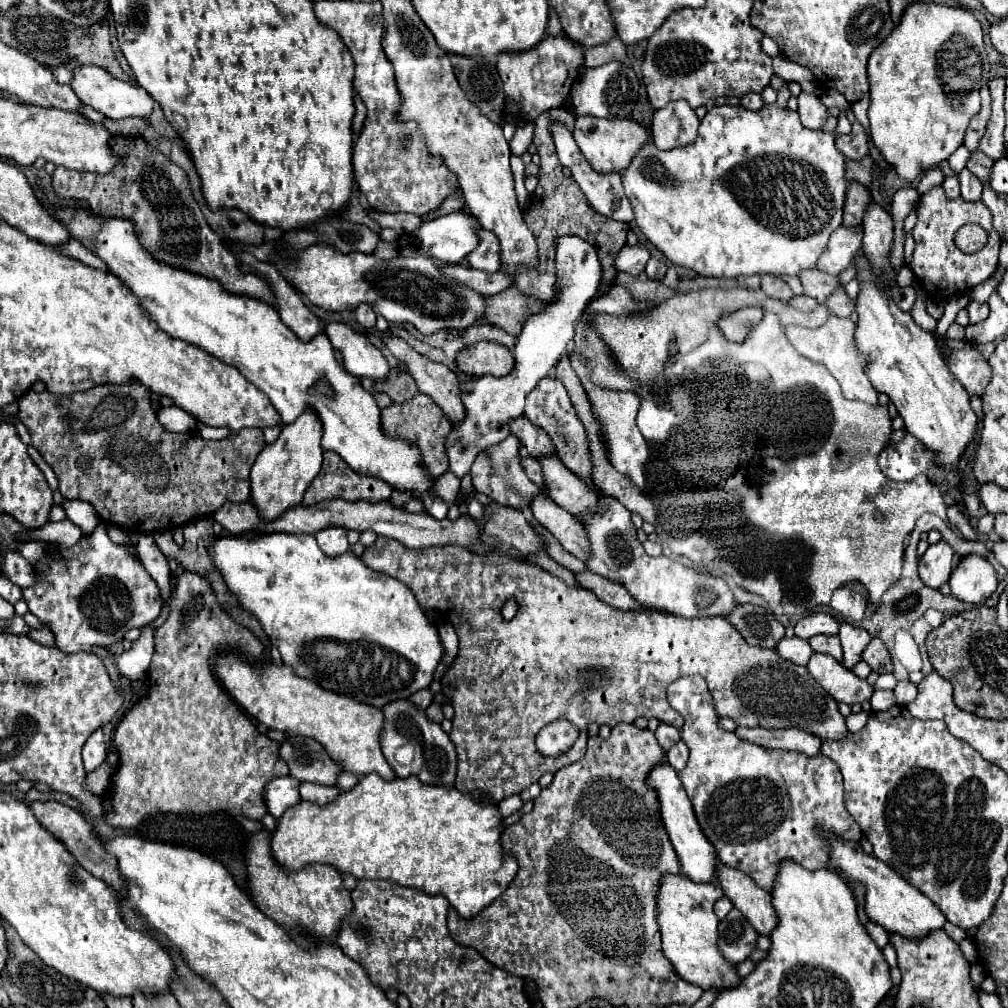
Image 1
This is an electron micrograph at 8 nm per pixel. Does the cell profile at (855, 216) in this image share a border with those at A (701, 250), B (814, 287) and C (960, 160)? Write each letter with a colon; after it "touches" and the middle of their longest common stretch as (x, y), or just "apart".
A: touches (843, 203)
B: apart
C: apart

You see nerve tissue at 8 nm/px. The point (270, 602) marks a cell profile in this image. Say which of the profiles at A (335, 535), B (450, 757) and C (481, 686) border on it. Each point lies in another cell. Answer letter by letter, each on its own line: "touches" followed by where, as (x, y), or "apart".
A: touches (328, 554)
B: touches (395, 700)
C: touches (397, 580)

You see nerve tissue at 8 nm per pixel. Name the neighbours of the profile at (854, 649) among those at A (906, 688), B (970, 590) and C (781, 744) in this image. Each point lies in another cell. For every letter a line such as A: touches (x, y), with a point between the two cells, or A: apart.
A: apart
B: apart
C: apart

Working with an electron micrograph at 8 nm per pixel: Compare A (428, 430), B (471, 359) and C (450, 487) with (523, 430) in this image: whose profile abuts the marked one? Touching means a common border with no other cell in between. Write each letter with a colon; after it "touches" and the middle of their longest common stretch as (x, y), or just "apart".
A: apart
B: apart
C: apart

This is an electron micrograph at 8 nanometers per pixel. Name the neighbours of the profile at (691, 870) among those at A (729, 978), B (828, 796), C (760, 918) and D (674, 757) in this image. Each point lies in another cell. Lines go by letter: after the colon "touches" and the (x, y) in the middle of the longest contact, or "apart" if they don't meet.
A: touches (695, 880)
B: touches (696, 818)
C: touches (714, 871)
D: touches (672, 766)

